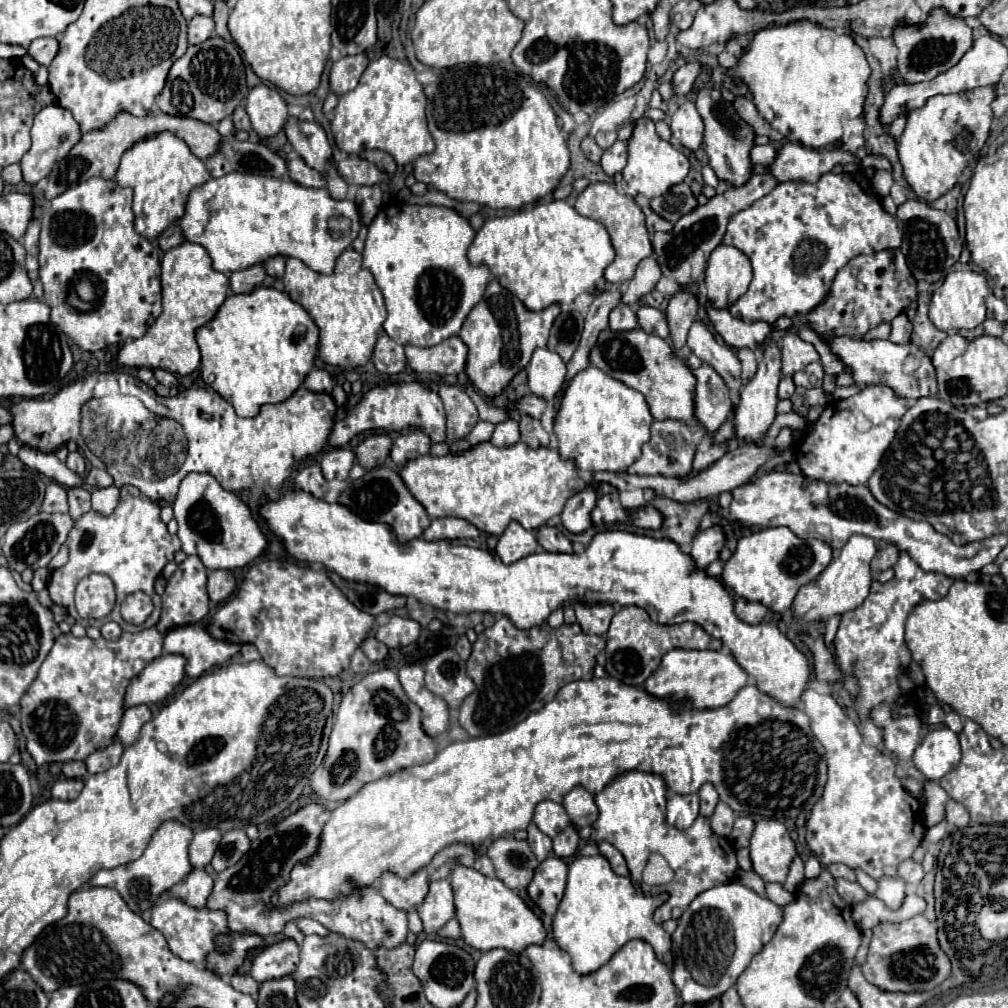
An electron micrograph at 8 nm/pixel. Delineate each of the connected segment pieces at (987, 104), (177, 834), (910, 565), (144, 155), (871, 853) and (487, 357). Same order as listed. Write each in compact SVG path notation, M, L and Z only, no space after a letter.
M995 85L977 87L963 93L935 95L927 99L921 109L913 109L907 115L907 125L899 139L899 161L903 165L903 175L917 197L935 201L953 189L969 159L981 151L989 137L993 121L991 101L995 97Z
M165 821L153 835L149 847L145 849L145 853L135 859L129 865L121 865L115 869L101 869L95 873L95 877L91 877L87 881L87 885L91 887L113 887L119 891L119 895L125 899L125 903L135 911L141 913L149 907L153 907L153 903L159 899L161 893L169 891L175 883L179 883L185 875L189 875L193 871L191 863L189 863L189 843L193 839L193 831L189 827L185 827L179 821Z
M907 553L899 555L893 581L881 584L873 581L870 595L853 611L843 613L839 631L835 635L835 657L843 673L855 673L859 681L859 695L855 699L861 721L869 719L869 711L885 701L895 701L901 695L897 685L899 665L911 663L911 653L905 645L905 621L913 607L925 599L941 599L947 595L953 579L943 573L923 571Z
M163 131L151 139L143 139L125 151L115 177L119 187L133 189L135 229L149 241L155 241L167 227L183 217L191 189L203 185L209 179L211 175L205 169L205 163L191 153L187 143L169 131Z
M805 689L803 711L811 719L811 731L827 751L829 779L821 799L807 821L807 845L823 865L845 863L859 867L873 879L897 875L897 865L913 855L923 841L923 811L895 775L889 755L863 743L853 719L849 719L831 695Z
M491 279L483 299L471 309L459 331L459 337L469 349L465 375L473 387L489 399L501 395L511 379L531 361L533 351L547 345L549 329L559 311L559 305L551 305L543 311L529 311L513 293L501 287L497 279Z

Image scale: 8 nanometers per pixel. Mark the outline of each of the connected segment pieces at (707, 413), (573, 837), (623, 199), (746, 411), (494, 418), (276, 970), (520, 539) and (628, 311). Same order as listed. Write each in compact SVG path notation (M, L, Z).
M707 363L695 369L693 375L697 377L695 417L707 429L707 433L713 435L731 413L729 389L721 375Z
M573 825L563 829L557 837L553 837L553 853L557 857L571 857L577 851L579 845L579 835Z
M591 183L577 197L575 209L585 217L603 223L611 235L611 243L615 247L615 261L605 269L605 279L613 285L621 285L621 283L633 279L633 273L635 273L639 261L653 255L653 245L649 239L649 231L645 227L645 215L641 211L641 207L631 197L617 193L615 187L609 183Z
M771 339L765 347L763 347L763 359L757 367L755 377L743 387L741 391L741 401L739 407L735 409L735 431L737 431L737 439L741 441L753 441L753 443L763 443L765 441L765 431L769 429L769 425L773 423L776 417L777 401L777 383L781 379L781 351L779 351L779 343L775 339Z
M467 386L463 388L463 390L475 403L480 420L489 421L496 425L503 422L505 418L508 417L508 410L505 407L494 407L488 405L472 386Z
M283 939L267 945L251 961L251 977L257 983L291 975L299 965L299 945L295 939Z
M509 523L505 533L499 537L495 555L503 563L513 563L535 553L537 549L539 549L539 543L531 531L523 529L519 523Z
M617 305L609 315L609 327L613 331L631 331L637 327L637 315L629 305Z

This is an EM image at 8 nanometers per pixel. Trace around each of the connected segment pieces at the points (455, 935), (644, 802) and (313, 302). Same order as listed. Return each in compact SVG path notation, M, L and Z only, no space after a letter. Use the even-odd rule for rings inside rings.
M449 919L439 933L441 933L441 937L447 937L447 939L459 939L461 937L461 929L459 929L457 919Z
M627 771L617 775L601 793L595 795L595 803L599 807L599 817L593 823L595 841L609 841L621 851L631 871L631 881L641 883L641 871L651 853L663 855L675 871L673 881L659 889L669 893L669 901L655 911L655 923L679 919L699 893L719 883L731 883L737 871L735 847L729 843L729 839L711 831L709 817L697 817L693 827L685 831L679 831L665 821L665 793L667 789L659 775Z
M351 247L337 259L335 273L321 275L311 271L299 259L287 259L283 275L285 293L299 303L317 323L321 331L319 357L335 367L363 367L373 353L381 325L387 317L383 293L379 291L373 275L361 267L361 255Z

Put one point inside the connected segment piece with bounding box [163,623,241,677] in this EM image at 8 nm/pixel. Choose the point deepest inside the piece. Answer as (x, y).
(201, 652)

